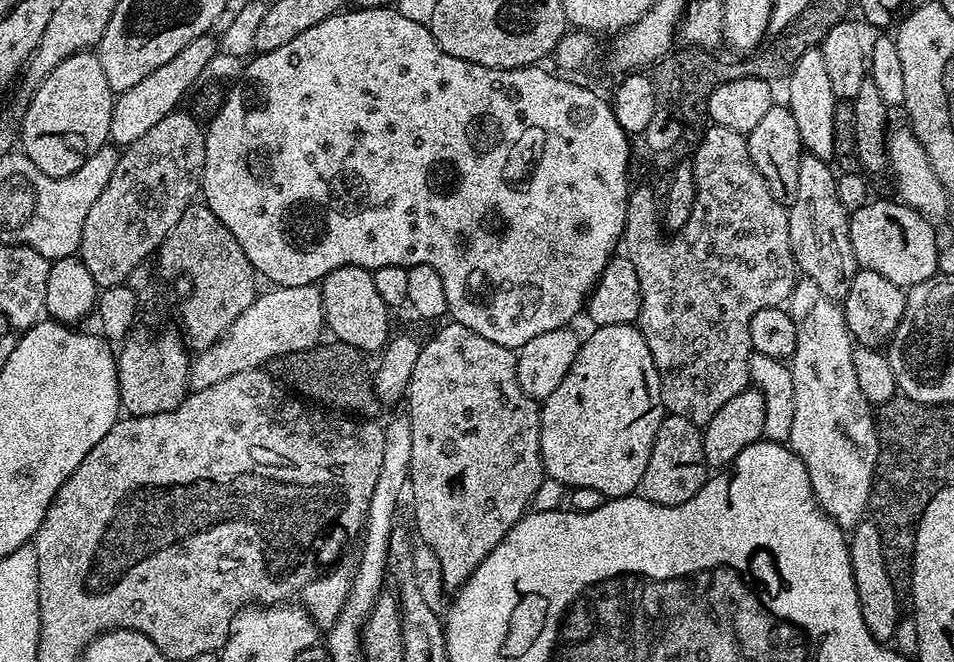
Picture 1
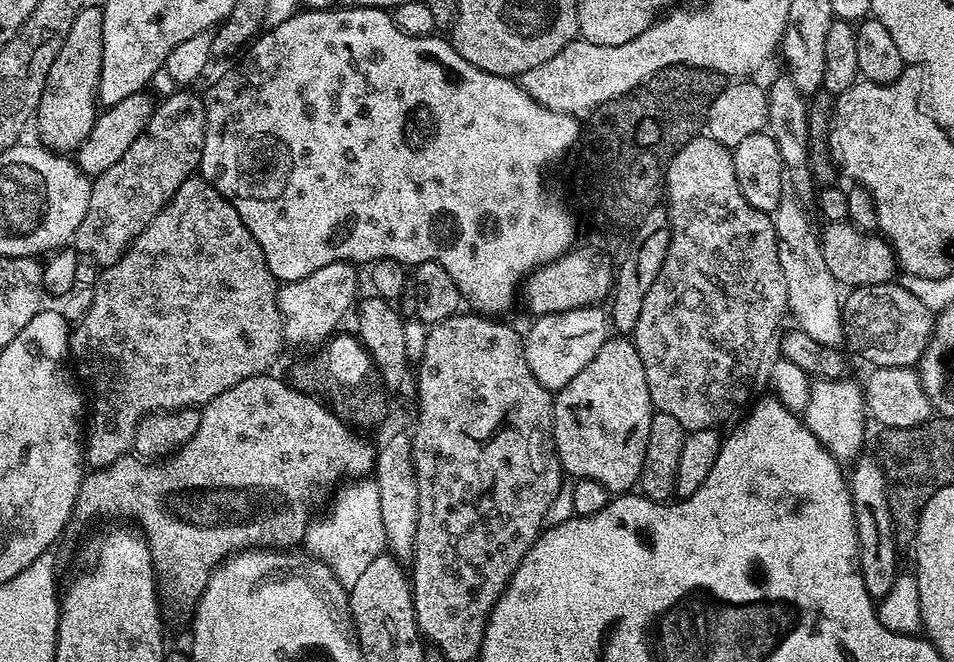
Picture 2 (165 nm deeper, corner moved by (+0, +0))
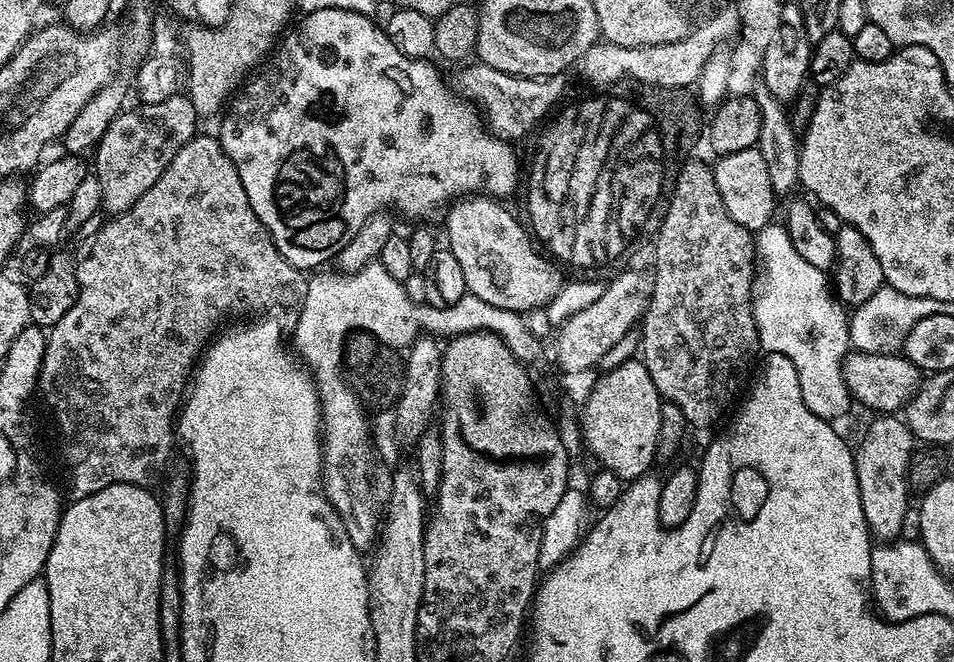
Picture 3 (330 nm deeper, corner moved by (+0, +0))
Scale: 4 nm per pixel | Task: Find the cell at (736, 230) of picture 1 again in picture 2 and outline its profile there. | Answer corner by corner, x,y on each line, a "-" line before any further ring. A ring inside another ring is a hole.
698,135
668,168
671,177
666,182
666,207
672,241
662,270
642,301
634,343
638,358
642,358
642,370
646,370
653,409
674,414
689,433
716,428
735,408
749,403
752,379
772,335
773,340
777,335
780,319
788,312
788,291
782,262
778,262
772,216
746,202
734,174
731,151
712,136

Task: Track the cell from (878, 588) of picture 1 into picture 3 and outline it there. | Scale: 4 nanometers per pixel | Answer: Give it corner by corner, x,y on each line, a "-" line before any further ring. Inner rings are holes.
880,414
875,418
877,420
865,430
860,445
854,448
858,490
869,533
877,541
891,542
903,533
900,531
908,516
908,468
912,465
918,441
899,415

